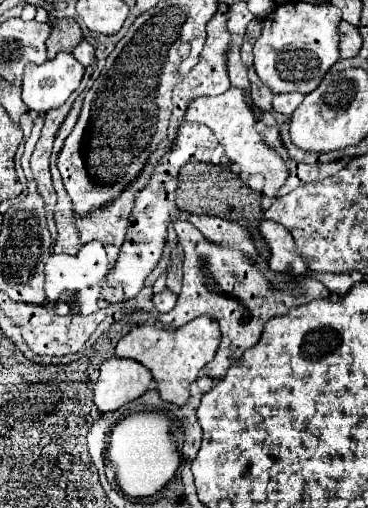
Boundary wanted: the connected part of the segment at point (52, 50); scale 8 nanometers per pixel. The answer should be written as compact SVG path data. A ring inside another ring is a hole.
M75 18L55 20L51 28L51 36L47 40L47 56L55 58L59 52L73 52L73 48L81 40L83 40L83 32Z

